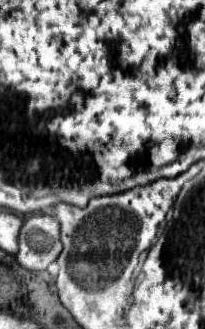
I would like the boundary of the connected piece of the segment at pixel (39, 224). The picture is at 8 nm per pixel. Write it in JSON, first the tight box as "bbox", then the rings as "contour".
{"bbox":[17,214,59,270],"contour":[[[31,214],[19,232],[17,262],[25,270],[47,270],[59,252],[59,222],[49,214]]]}

